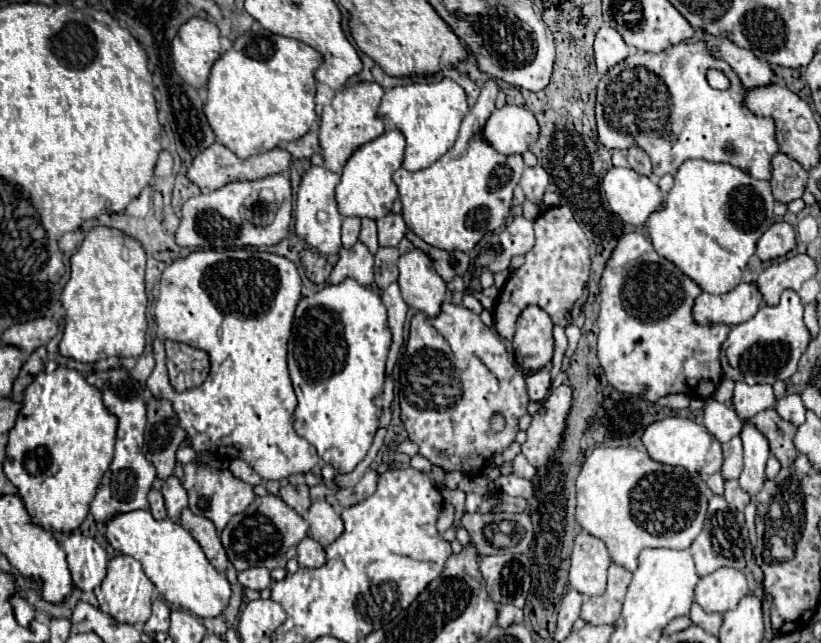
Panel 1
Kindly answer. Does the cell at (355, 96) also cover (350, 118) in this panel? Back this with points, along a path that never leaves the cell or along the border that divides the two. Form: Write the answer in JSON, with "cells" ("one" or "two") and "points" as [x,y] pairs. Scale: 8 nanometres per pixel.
{"cells":"one","points":[[353,107]]}

